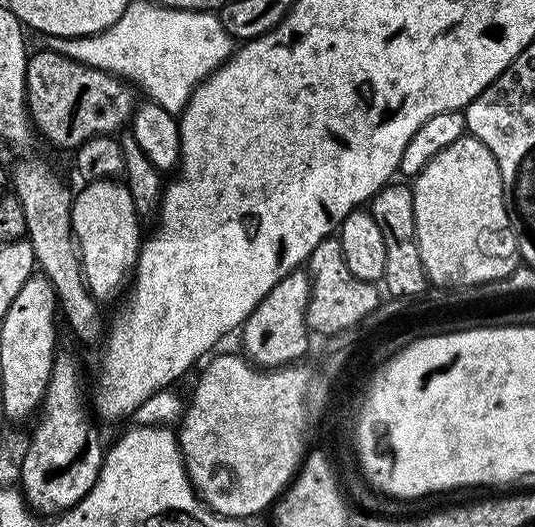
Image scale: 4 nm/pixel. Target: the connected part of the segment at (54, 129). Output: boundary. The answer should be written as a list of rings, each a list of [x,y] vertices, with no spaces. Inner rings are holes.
[[[40,49],[40,53],[32,52],[27,59],[27,111],[31,114],[31,124],[38,136],[40,133],[49,144],[56,145],[59,149],[74,151],[81,147],[81,143],[94,137],[118,134],[130,122],[137,98],[136,90],[128,82],[97,67],[79,63],[77,59],[55,53],[52,49]]]

